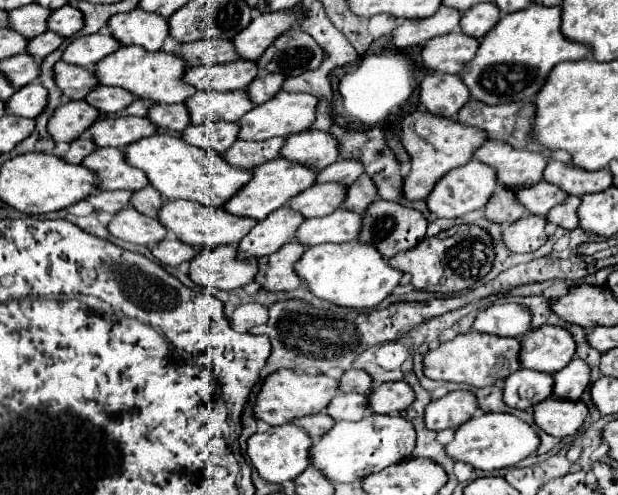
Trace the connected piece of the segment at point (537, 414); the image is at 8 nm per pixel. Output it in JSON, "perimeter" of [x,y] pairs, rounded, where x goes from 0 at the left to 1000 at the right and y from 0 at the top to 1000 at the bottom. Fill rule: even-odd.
{"perimeter":[[[888,802],[862,822],[862,846],[872,867],[901,887],[930,879],[950,842],[950,818],[943,810],[914,810]]]}

